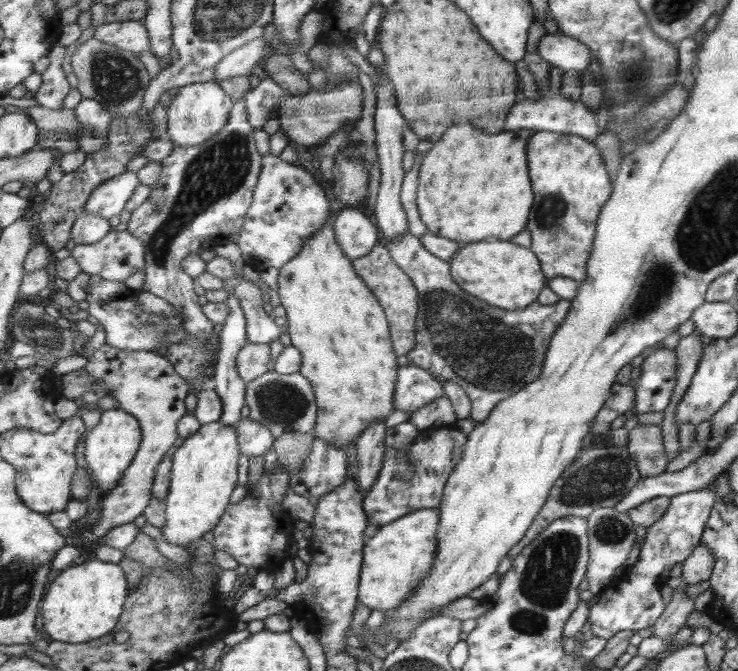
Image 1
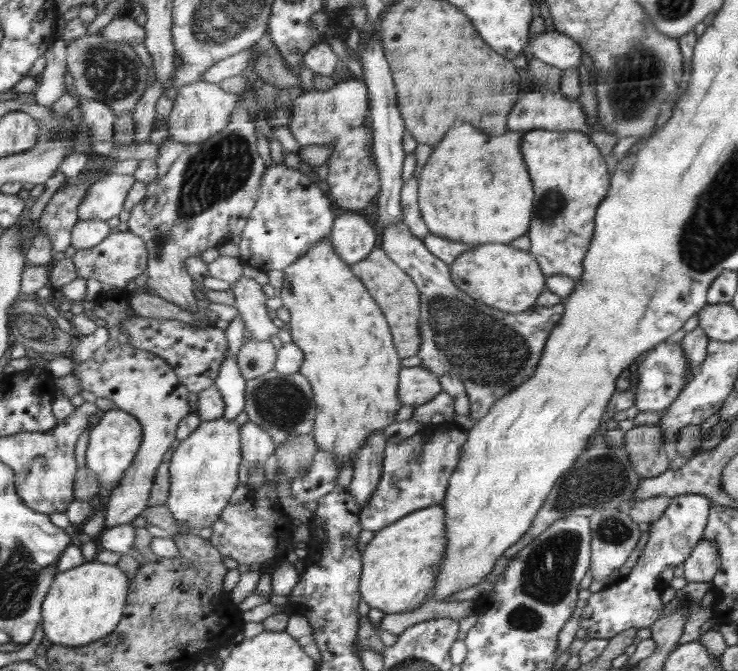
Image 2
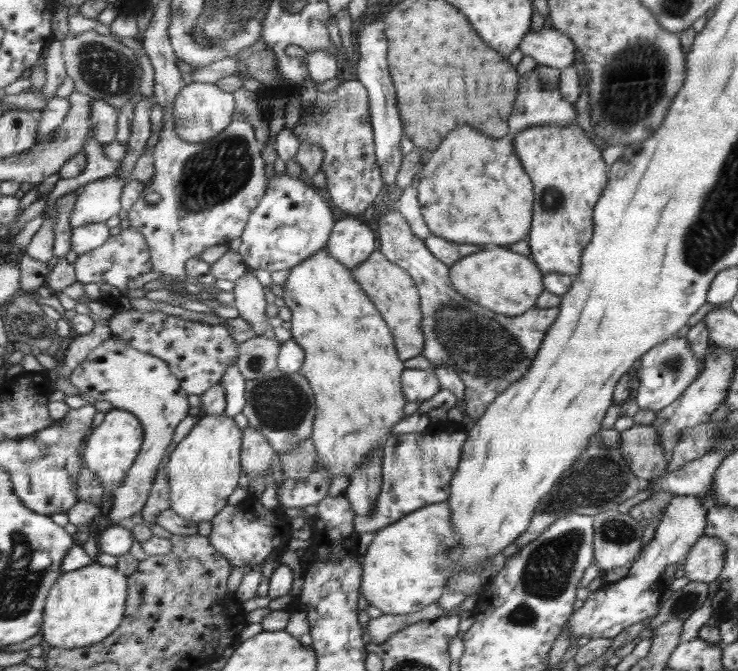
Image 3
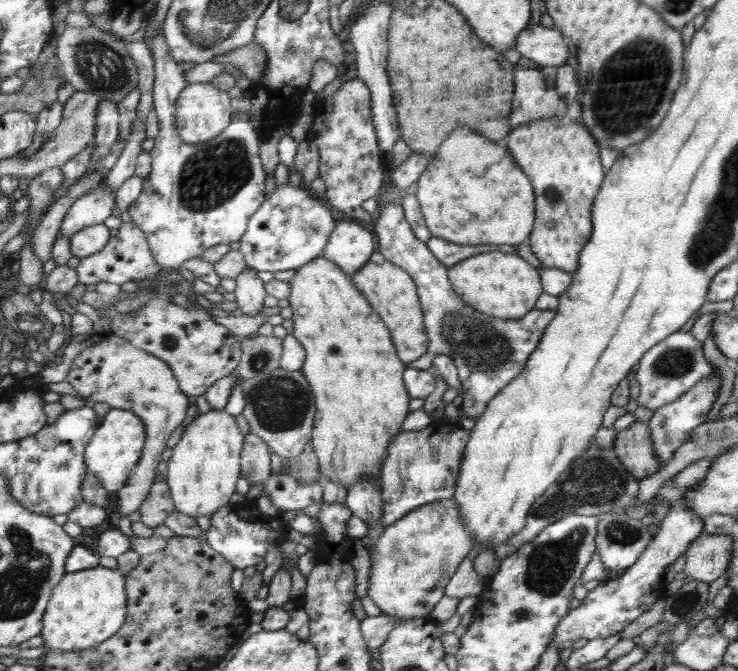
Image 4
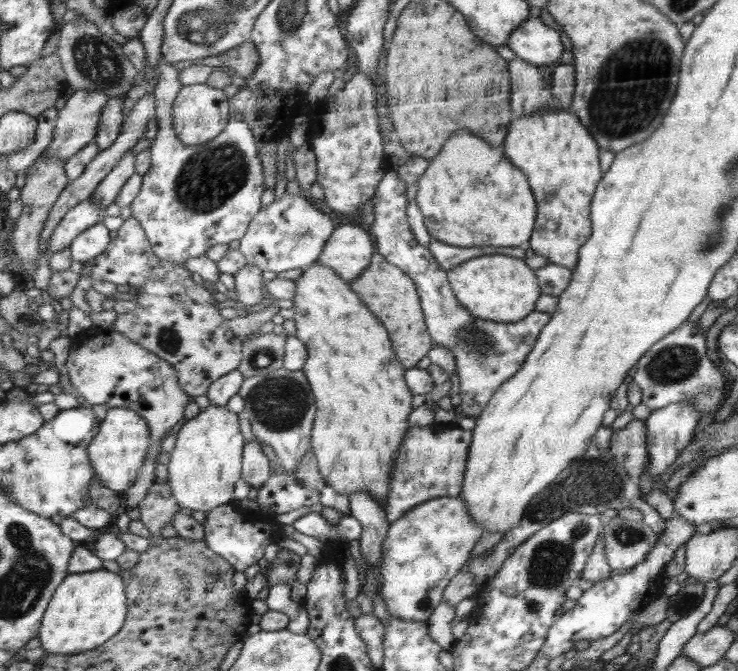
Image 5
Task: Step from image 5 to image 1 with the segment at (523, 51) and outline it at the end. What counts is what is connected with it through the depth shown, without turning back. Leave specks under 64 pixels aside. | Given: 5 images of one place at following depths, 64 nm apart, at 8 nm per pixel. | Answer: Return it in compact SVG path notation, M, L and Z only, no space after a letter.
M546 33L542 36L538 40L536 52L544 60L561 68L562 71L582 71L597 56L590 47L576 40L576 38L556 33Z

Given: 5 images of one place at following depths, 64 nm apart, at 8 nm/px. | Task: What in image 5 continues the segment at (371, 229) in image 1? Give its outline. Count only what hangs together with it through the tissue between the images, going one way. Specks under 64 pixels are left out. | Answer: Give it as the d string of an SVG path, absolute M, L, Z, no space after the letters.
M340 224L318 258L318 263L337 272L351 284L371 265L374 254L372 235L360 225Z

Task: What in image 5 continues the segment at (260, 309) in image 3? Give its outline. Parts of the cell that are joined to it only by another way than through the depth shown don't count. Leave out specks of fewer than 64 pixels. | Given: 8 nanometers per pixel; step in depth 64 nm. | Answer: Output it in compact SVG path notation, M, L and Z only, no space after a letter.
M246 265L233 276L235 293L240 306L253 306L263 298L262 286L266 284L262 272L254 265Z

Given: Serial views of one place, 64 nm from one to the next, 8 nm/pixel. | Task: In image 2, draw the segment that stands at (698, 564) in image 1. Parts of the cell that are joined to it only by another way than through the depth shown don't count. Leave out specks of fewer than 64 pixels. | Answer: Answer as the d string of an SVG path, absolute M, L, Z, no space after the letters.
M703 538L682 563L686 582L711 582L721 566L721 552L718 546Z

